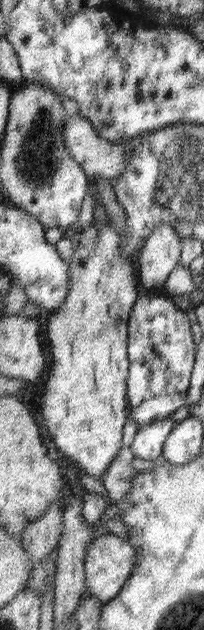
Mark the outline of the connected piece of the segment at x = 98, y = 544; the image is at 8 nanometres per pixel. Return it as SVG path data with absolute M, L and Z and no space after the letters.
M109 534L89 546L86 555L88 591L107 603L115 599L137 565L137 548L123 537Z

